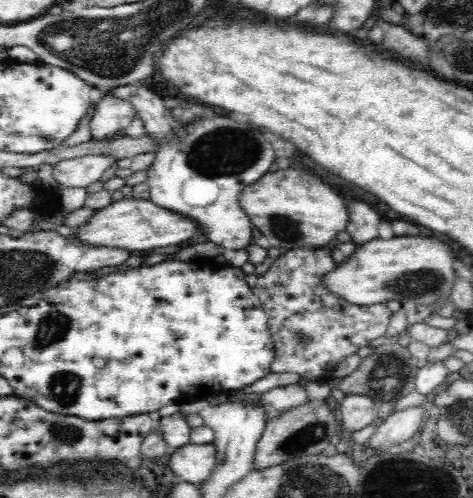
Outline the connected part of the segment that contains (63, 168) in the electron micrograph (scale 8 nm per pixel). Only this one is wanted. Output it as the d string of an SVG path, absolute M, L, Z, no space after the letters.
M88 155L80 156L78 158L70 158L66 160L58 160L56 164L52 165L52 175L58 184L70 188L86 188L94 182L98 182L102 178L104 171L110 168L110 164L114 162L112 157L104 155Z

